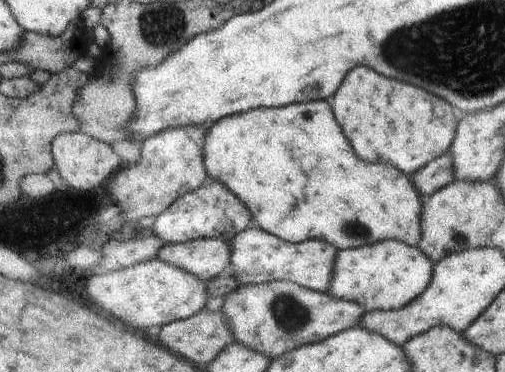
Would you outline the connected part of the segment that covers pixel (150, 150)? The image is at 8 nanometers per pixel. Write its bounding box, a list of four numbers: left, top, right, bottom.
[108,126,211,221]

